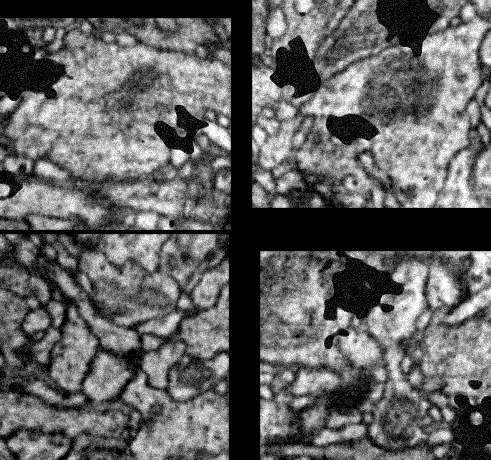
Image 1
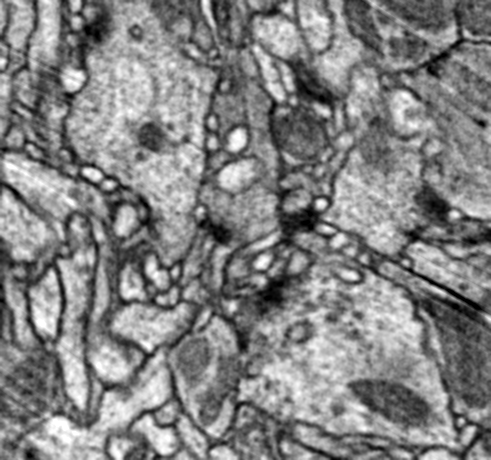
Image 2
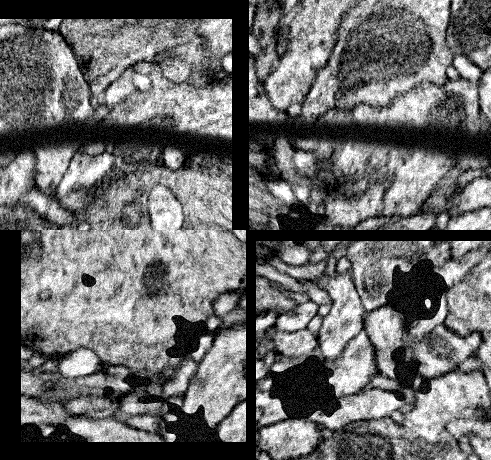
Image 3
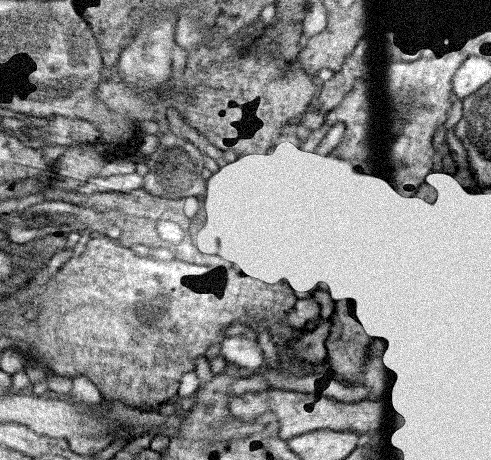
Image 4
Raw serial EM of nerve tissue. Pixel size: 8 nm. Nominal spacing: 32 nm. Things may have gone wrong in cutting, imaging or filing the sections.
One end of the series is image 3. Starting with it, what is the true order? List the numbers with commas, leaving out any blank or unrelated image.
3, 2, 4, 1

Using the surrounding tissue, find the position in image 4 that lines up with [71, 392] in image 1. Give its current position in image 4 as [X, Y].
[356, 385]

